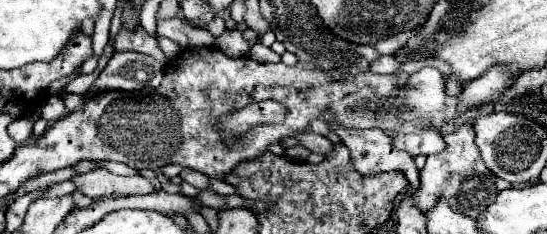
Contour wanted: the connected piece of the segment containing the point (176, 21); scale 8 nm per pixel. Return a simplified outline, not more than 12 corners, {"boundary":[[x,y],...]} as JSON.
{"boundary":[[178,16],[158,18],[158,34],[184,50],[214,46],[206,28]]}

